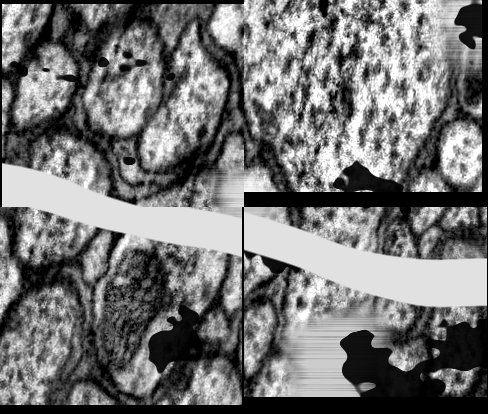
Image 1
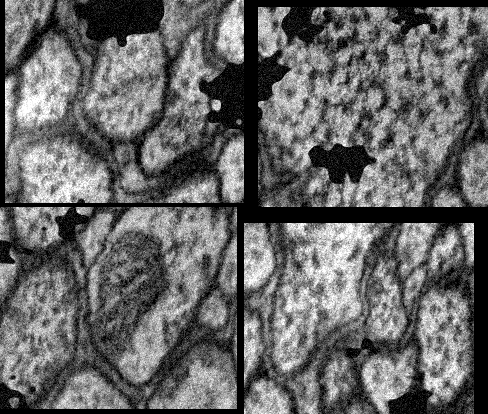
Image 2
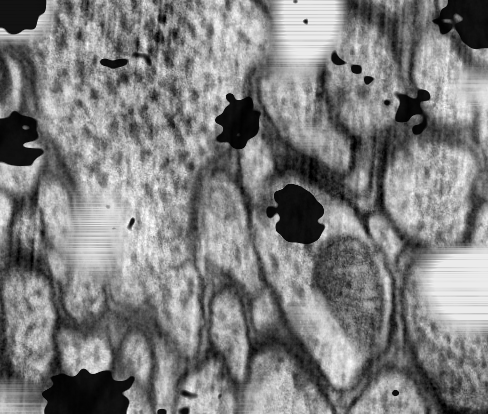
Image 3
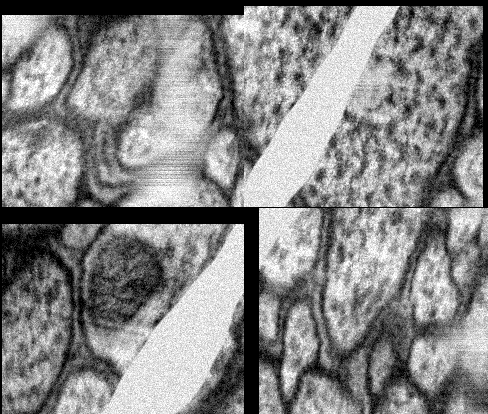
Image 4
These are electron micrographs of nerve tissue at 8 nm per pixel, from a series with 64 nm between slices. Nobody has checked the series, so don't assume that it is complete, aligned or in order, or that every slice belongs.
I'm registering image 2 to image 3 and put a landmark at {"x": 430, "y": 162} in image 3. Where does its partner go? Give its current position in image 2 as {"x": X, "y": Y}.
{"x": 62, "y": 157}

